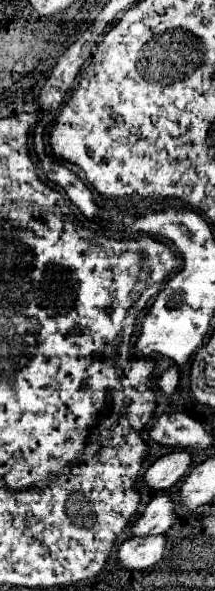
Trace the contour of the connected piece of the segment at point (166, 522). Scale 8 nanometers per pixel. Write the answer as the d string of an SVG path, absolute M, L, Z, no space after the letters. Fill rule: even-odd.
M159 493L151 499L145 513L139 517L135 527L131 527L129 537L141 535L161 535L177 521L177 503L167 495Z

